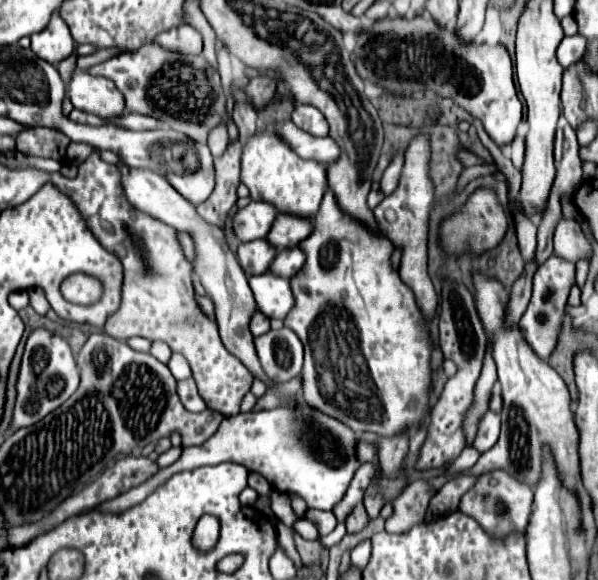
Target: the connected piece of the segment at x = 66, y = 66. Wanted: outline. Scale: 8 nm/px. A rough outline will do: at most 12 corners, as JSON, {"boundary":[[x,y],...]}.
{"boundary":[[77,50],[59,62],[57,70],[65,84],[71,80],[77,62]]}

